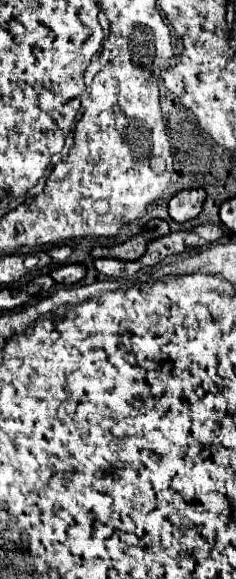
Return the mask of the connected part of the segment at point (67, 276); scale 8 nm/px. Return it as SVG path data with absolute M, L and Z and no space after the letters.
M63 265L51 273L51 277L61 285L75 285L87 275L85 265Z

